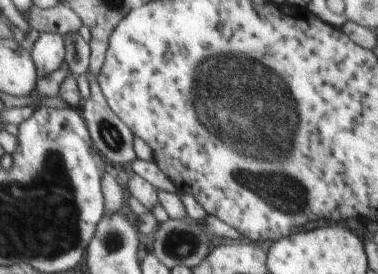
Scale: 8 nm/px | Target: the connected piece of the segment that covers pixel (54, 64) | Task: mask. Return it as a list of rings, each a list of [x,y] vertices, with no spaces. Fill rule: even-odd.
[[[41,34],[33,45],[30,54],[36,67],[38,81],[43,76],[60,70],[59,67],[61,67],[66,54],[63,35]]]

